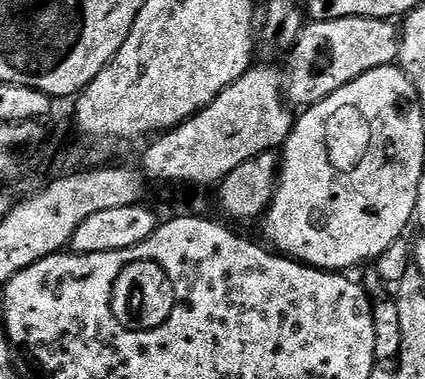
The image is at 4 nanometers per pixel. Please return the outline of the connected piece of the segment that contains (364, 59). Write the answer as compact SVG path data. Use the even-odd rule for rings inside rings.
M343 17L305 24L299 39L290 50L288 73L283 78L289 106L307 107L334 95L346 83L354 83L366 71L393 64L400 56L401 30L391 20L369 17Z

